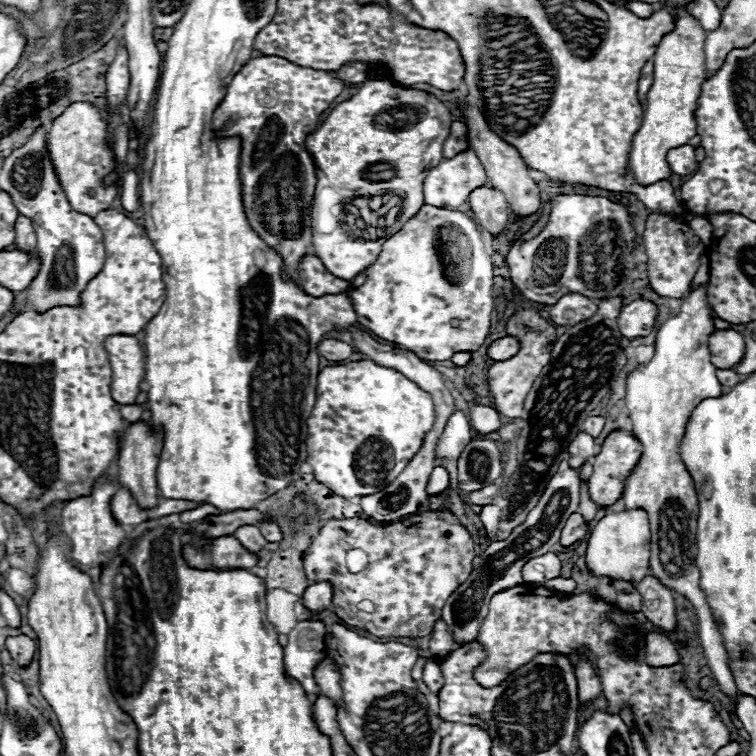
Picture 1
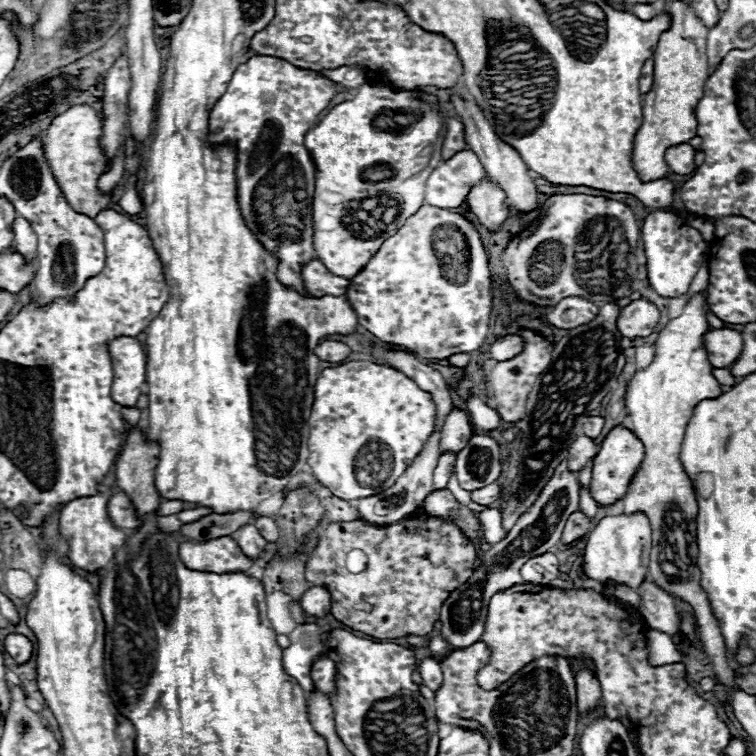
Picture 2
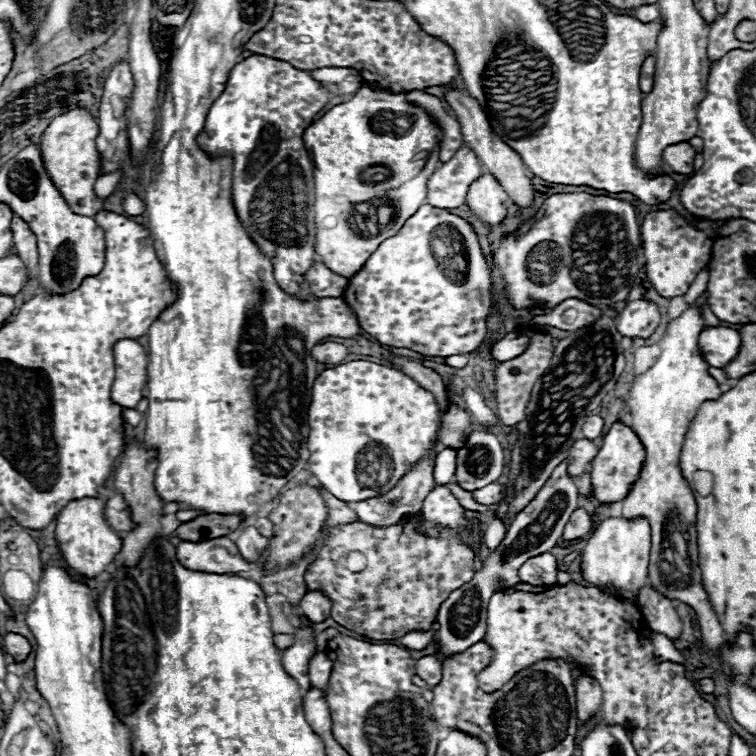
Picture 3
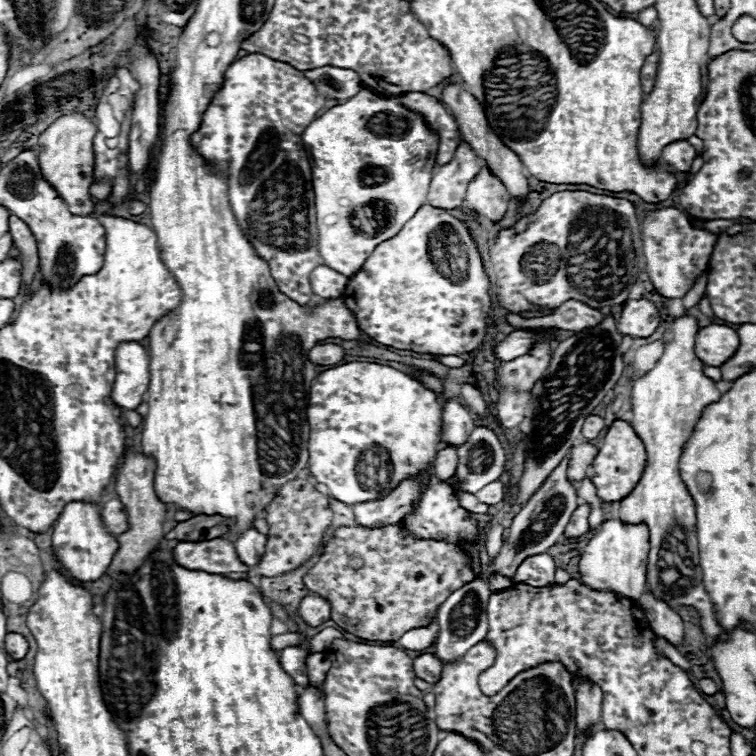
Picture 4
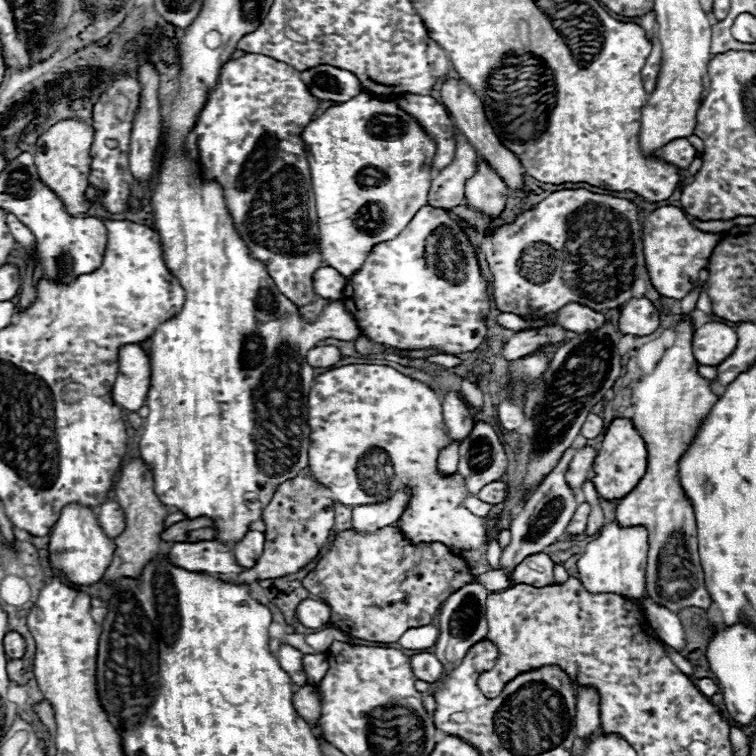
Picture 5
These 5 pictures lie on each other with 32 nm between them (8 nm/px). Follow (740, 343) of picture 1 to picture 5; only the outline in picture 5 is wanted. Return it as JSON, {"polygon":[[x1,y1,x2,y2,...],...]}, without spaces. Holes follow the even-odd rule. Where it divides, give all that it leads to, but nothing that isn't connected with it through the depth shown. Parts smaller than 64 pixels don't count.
{"polygon":[[708,322,692,334,692,354,698,364,718,366,726,356,734,352,738,336,734,328,722,322]]}

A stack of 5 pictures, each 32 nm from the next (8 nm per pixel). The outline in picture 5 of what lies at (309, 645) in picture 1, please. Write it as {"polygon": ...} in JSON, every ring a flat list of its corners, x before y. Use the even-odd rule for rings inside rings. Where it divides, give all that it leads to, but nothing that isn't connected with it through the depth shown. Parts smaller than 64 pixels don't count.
{"polygon":[[282,644,276,658,278,658,280,668,290,676,294,686,304,686,306,684,306,672,302,668,302,660,300,660,302,652,300,650,292,648,290,644]]}

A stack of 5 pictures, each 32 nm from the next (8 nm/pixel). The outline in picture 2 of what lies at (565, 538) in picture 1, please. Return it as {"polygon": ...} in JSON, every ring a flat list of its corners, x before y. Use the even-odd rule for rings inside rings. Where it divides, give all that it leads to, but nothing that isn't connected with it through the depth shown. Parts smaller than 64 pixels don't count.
{"polygon":[[580,510,574,512,574,514,568,518,568,524,564,526,562,544,570,544,570,542,586,536,592,528,594,528,594,524,592,524,592,520,590,520,586,514,582,514]]}

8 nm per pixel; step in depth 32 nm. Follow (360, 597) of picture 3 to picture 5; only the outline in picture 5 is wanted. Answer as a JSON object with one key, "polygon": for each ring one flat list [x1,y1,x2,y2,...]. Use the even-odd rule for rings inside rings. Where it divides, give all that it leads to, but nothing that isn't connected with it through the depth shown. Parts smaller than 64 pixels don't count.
{"polygon":[[388,526,374,534,356,534,354,530,340,532,332,546,318,560,316,568,302,580,302,586,310,592,312,598,324,600,324,604,330,606,332,624,342,632,354,638,390,644,398,642,408,628,432,624,438,616,442,602,470,580,472,576,468,574,464,560,460,556,454,556,444,544,434,542,424,546,412,546,396,528]]}

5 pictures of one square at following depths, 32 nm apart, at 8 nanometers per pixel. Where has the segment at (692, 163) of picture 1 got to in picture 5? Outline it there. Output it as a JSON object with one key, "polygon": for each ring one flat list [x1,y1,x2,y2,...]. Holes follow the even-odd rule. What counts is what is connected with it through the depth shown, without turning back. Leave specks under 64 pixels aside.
{"polygon":[[684,138,684,140,672,140,660,148,660,158,678,166,678,168,688,168,690,162,696,158,694,146]]}

